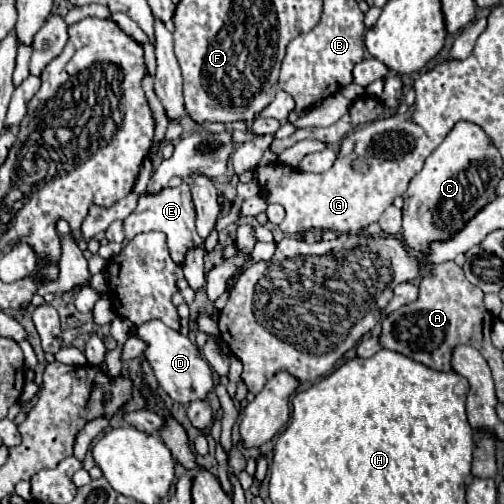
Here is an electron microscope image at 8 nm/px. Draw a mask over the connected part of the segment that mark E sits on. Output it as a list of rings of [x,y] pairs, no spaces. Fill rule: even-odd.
[[[185,182],[181,186],[177,186],[177,188],[165,186],[161,192],[139,196],[137,208],[123,220],[123,226],[125,226],[125,240],[121,244],[115,244],[115,242],[103,244],[103,248],[99,248],[99,252],[97,252],[101,258],[111,260],[111,258],[119,256],[119,252],[137,234],[153,232],[153,230],[159,230],[159,232],[163,232],[167,236],[167,246],[169,246],[169,252],[171,252],[171,258],[175,260],[175,264],[181,264],[185,260],[187,250],[203,246],[203,240],[199,240],[199,234],[195,230],[195,206],[193,206],[193,200],[191,200],[191,190],[189,190],[189,184],[185,184]]]

